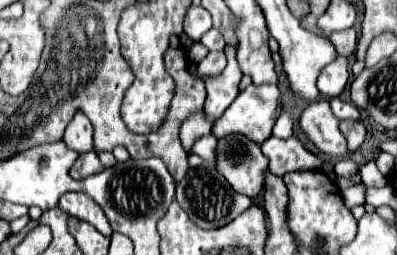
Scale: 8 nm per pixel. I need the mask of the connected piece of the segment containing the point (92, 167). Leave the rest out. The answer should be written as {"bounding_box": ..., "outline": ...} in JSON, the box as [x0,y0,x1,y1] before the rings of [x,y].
{"bounding_box":[69,151,103,179],"outline":[[[89,151],[89,153],[83,153],[77,157],[77,161],[73,163],[69,175],[73,179],[81,179],[81,177],[87,177],[87,175],[93,175],[95,171],[103,171],[103,165],[97,157],[95,151]]]}

